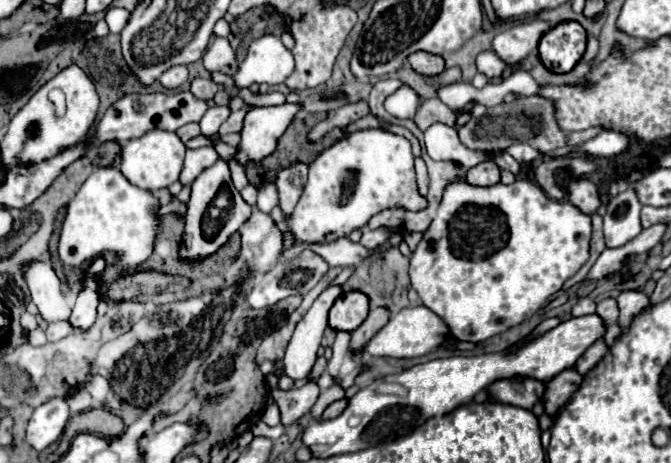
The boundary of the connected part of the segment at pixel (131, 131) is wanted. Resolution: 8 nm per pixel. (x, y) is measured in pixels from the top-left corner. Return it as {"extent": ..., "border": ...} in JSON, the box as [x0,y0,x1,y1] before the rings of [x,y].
{"extent":[98,91,208,143],"border":[[[172,91],[172,93],[146,93],[146,95],[124,95],[118,99],[102,117],[98,123],[98,143],[100,141],[118,141],[126,143],[130,139],[136,139],[152,129],[164,129],[164,131],[176,131],[178,127],[200,121],[200,117],[206,113],[208,105],[206,101],[196,99],[190,91]]]}

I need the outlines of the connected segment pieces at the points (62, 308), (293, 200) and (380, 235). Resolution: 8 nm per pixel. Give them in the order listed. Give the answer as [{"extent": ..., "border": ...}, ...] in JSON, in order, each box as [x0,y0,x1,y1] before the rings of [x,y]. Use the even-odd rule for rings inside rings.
[{"extent":[26,261,72,321],"border":[[[32,261],[26,269],[26,281],[30,285],[31,301],[37,306],[43,319],[66,321],[70,317],[72,309],[60,289],[60,279],[50,263]]]},{"extent":[276,163,308,217],"border":[[[294,163],[292,167],[282,169],[278,173],[276,185],[280,191],[280,209],[282,209],[284,217],[290,217],[294,211],[294,207],[300,199],[300,193],[306,185],[306,173],[308,173],[308,165],[304,165],[304,163]]]},{"extent":[360,227,392,249],"border":[[[364,227],[364,229],[362,229],[362,239],[360,239],[360,245],[364,245],[364,247],[372,249],[372,247],[376,247],[376,245],[384,243],[390,235],[392,235],[392,233],[390,233],[390,229],[376,229],[376,231],[372,231],[372,229]]]}]

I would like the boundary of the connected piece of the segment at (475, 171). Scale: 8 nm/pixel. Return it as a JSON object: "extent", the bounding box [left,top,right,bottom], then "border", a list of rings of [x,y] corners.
{"extent":[466,159,500,187],"border":[[[492,159],[482,161],[476,167],[466,171],[466,181],[470,185],[482,185],[482,187],[496,185],[496,183],[500,183],[500,169]]]}

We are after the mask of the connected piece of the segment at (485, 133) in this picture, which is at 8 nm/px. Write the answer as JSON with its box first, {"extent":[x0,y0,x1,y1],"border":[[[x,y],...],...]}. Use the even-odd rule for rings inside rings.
{"extent":[458,95,602,153],"border":[[[530,95],[530,97],[518,97],[512,103],[500,103],[498,107],[488,109],[482,119],[470,119],[464,127],[458,127],[460,133],[460,141],[474,151],[484,151],[484,153],[500,153],[504,149],[508,149],[514,143],[528,143],[530,147],[546,153],[564,145],[580,145],[592,137],[596,137],[602,129],[600,127],[590,127],[584,131],[562,131],[556,125],[556,117],[554,117],[554,105],[552,101],[540,97],[540,95]]]}

